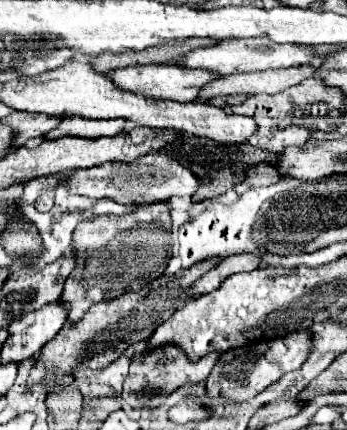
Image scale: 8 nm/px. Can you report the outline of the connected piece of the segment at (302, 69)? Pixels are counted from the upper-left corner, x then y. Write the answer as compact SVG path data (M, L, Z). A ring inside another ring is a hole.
M293 66L279 70L263 70L249 74L231 74L215 78L199 90L197 100L209 102L215 96L231 96L231 94L277 94L289 86L299 84L305 78L311 78L315 68L311 66Z

